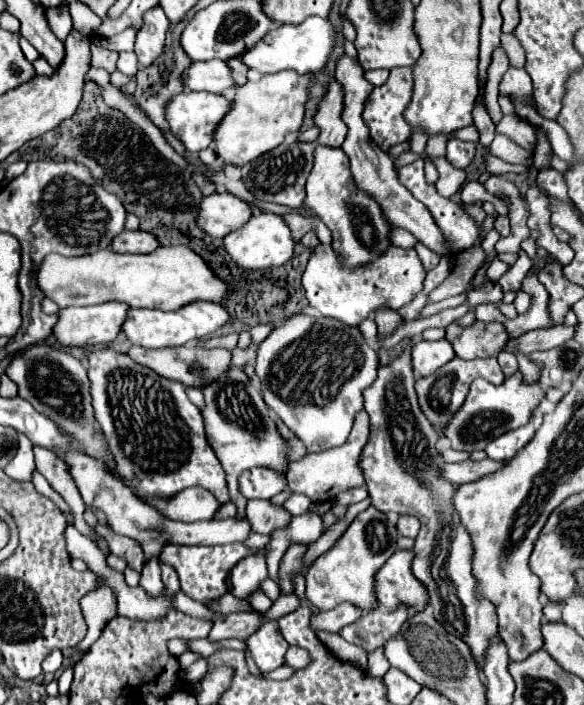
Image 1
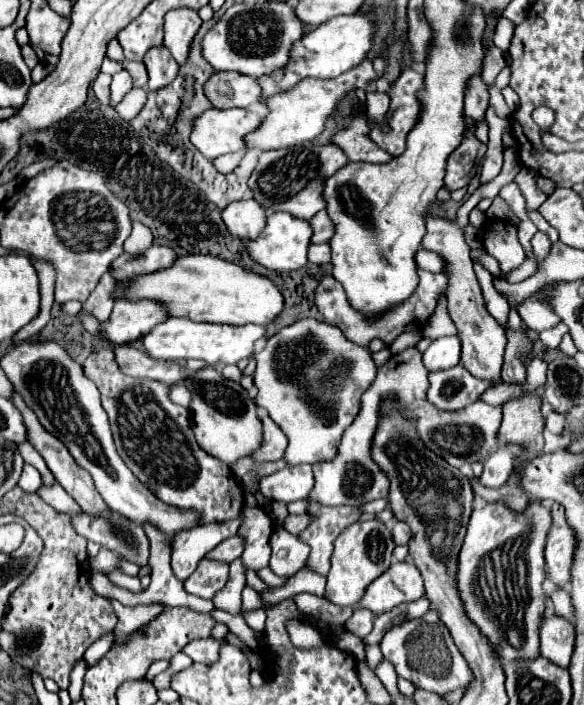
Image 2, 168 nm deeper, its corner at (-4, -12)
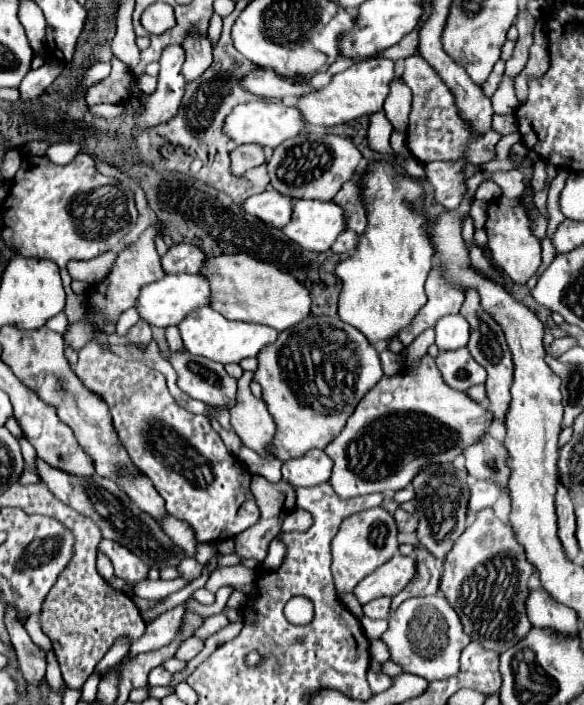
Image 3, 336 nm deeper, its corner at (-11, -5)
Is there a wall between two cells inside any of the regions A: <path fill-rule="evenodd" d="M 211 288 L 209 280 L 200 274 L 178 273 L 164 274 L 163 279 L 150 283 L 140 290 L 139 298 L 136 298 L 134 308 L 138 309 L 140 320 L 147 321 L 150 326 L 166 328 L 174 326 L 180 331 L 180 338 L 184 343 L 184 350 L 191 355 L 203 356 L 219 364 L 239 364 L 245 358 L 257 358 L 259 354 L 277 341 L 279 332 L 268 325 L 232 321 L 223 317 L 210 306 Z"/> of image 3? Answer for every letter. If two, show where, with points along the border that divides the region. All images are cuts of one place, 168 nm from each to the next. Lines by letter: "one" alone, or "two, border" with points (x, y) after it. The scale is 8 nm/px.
A: two, border (209, 306), (196, 308), (177, 327)

